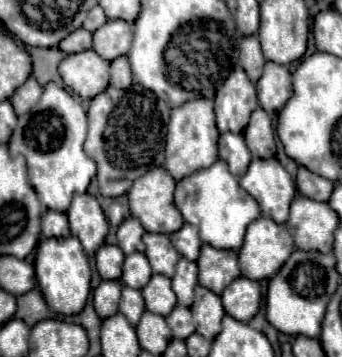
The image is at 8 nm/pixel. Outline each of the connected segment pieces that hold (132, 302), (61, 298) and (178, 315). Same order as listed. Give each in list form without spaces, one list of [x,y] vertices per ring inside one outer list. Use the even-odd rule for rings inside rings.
[[[128,286],[122,288],[120,312],[126,314],[126,318],[130,318],[130,324],[132,326],[138,324],[142,312],[144,312],[144,298],[142,298],[140,290],[134,290],[134,288],[128,288]]]
[[[74,236],[66,238],[44,238],[38,244],[34,270],[38,278],[38,288],[42,290],[42,296],[46,298],[46,304],[64,316],[78,314],[90,294],[90,266],[88,256],[82,250],[82,244]]]
[[[174,306],[174,310],[166,316],[166,322],[168,322],[174,338],[186,340],[196,330],[192,314],[190,314],[190,310],[186,306]]]

